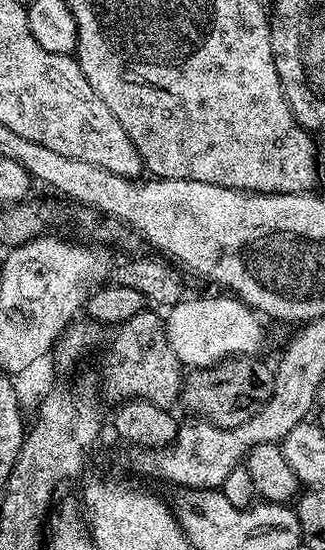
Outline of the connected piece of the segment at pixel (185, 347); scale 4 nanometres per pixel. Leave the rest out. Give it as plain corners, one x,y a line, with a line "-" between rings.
188,296
167,311
164,331
170,340
170,348
174,348
174,356
178,356
181,367
217,366
226,358
256,356
261,353
259,350
264,346
265,323
258,317
257,311
239,298
224,297
228,298

